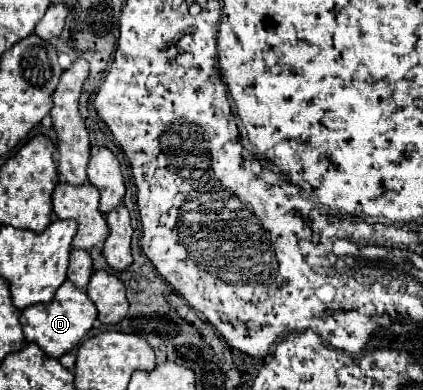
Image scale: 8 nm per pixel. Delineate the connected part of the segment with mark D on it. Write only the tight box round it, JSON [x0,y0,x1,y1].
[19,281,97,359]

